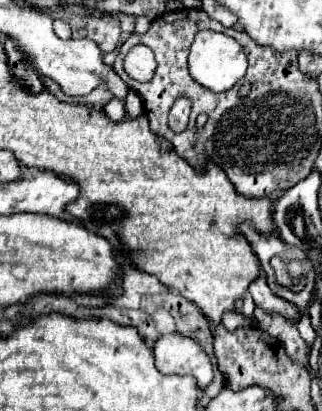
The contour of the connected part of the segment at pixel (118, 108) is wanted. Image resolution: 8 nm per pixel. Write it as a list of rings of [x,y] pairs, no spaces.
[[[113,98],[113,100],[105,106],[105,114],[107,114],[113,122],[121,122],[121,120],[127,116],[127,112],[125,112],[125,102]]]

